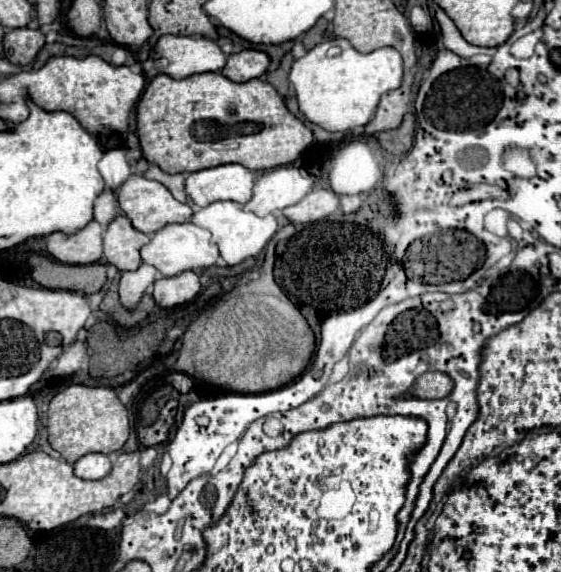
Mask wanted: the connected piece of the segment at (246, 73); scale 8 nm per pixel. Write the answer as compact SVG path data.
M244 49L240 53L228 55L228 63L224 65L222 75L226 75L230 81L244 83L244 81L250 81L250 79L264 75L268 65L270 65L270 59L264 51Z

